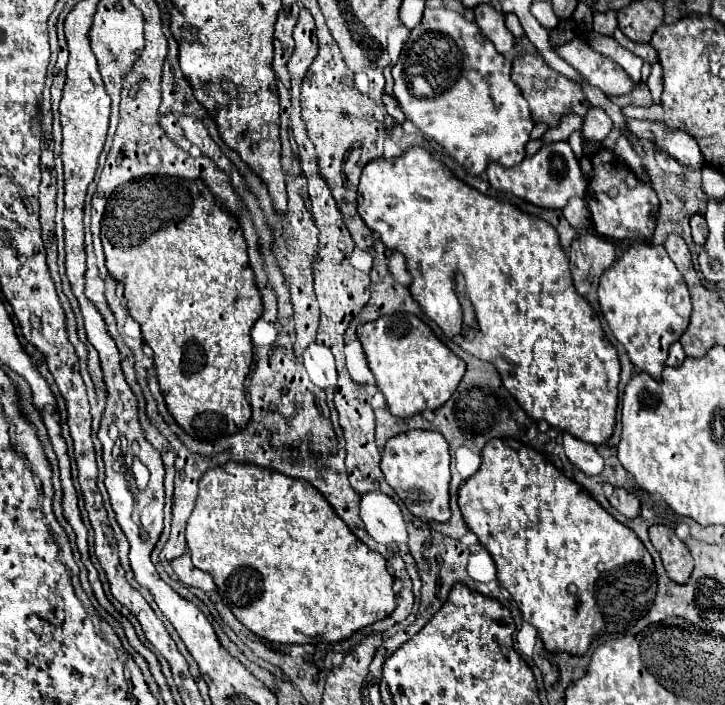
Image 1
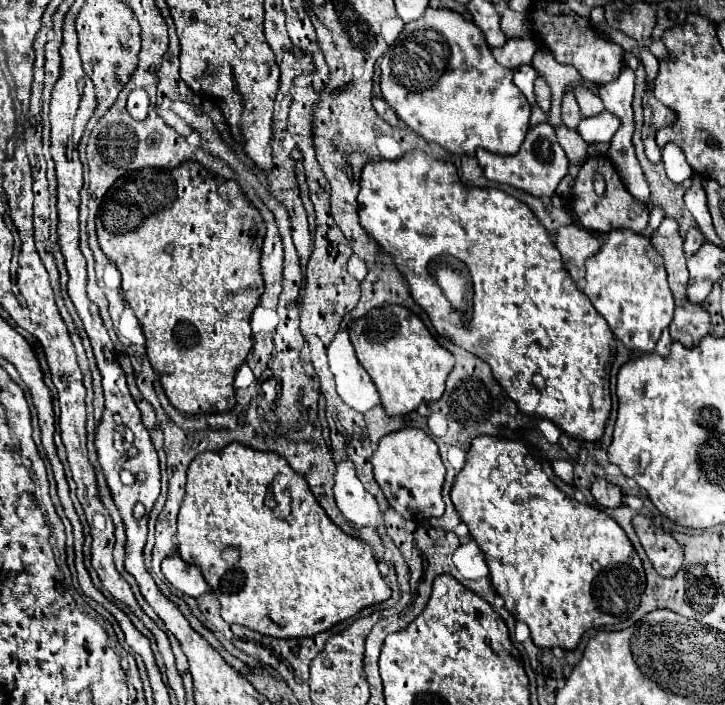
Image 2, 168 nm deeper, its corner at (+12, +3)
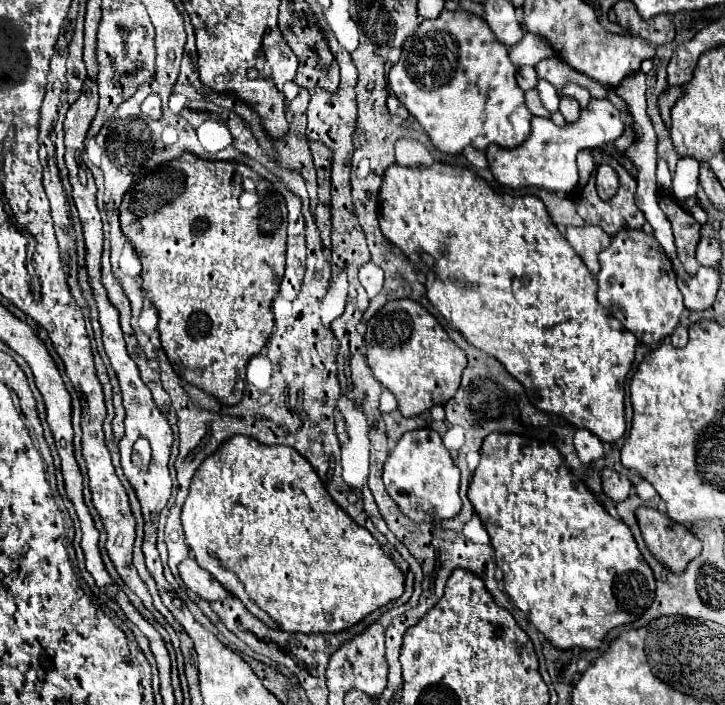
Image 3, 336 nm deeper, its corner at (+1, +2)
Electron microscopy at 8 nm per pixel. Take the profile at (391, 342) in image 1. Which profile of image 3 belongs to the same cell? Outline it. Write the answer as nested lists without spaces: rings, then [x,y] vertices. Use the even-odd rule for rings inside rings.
[[[411,298],[387,302],[367,322],[365,344],[371,372],[387,390],[395,394],[403,416],[417,416],[451,400],[467,366],[465,352],[449,338],[437,318]]]

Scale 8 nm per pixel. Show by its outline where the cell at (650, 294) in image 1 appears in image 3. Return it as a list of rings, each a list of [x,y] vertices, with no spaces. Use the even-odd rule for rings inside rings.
[[[619,230],[619,234],[611,238],[611,246],[599,254],[599,264],[599,302],[619,318],[639,342],[647,346],[663,342],[677,328],[685,306],[677,288],[677,276],[661,244],[643,230]]]

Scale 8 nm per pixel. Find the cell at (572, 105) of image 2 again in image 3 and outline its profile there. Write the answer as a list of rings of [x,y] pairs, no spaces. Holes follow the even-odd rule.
[[[567,96],[561,98],[559,112],[563,114],[563,118],[565,118],[567,122],[575,122],[575,120],[579,120],[579,110],[581,110],[581,106],[579,106],[579,102],[577,102],[575,98],[567,98]]]

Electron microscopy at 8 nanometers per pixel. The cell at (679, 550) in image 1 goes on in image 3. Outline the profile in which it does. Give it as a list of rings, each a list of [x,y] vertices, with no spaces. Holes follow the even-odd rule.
[[[639,506],[635,516],[649,550],[671,570],[679,572],[687,568],[687,564],[701,554],[699,538],[663,512]]]

